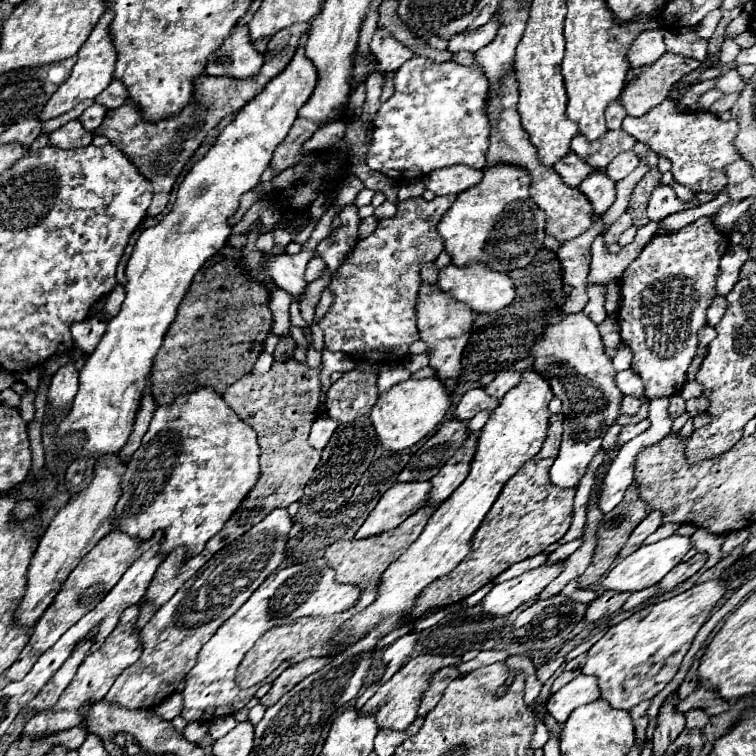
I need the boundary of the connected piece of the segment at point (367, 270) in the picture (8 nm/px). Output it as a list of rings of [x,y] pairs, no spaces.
[[[420,196],[398,202],[398,212],[392,218],[380,220],[374,234],[356,242],[348,260],[344,260],[344,264],[336,270],[336,276],[330,282],[334,302],[326,312],[326,316],[318,322],[318,326],[324,332],[328,350],[344,352],[358,360],[372,360],[384,364],[402,362],[408,356],[408,346],[420,340],[416,328],[416,304],[418,304],[418,292],[422,288],[420,268],[424,264],[432,264],[438,258],[438,254],[444,250],[436,226],[440,218],[448,212],[448,208],[454,204],[454,200],[456,196],[436,196],[432,202],[426,202]]]

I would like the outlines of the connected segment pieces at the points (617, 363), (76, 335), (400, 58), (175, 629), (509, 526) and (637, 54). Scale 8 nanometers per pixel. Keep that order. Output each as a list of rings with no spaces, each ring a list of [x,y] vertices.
[[[620,346],[618,352],[616,352],[616,356],[614,356],[614,360],[612,360],[614,370],[620,372],[620,370],[630,368],[630,360],[632,360],[632,350],[628,346]]]
[[[96,312],[92,318],[88,318],[84,322],[72,324],[72,338],[84,354],[90,354],[94,350],[94,346],[100,342],[100,338],[106,332],[106,324],[108,324],[108,320],[102,312]]]
[[[376,30],[370,42],[370,50],[378,60],[378,66],[382,72],[396,72],[404,62],[412,60],[412,52],[396,42],[392,36],[384,38],[384,30]]]
[[[274,508],[260,524],[254,524],[248,532],[244,532],[244,536],[216,552],[138,632],[142,644],[140,660],[116,678],[114,686],[104,696],[104,702],[124,708],[154,706],[160,694],[170,690],[170,686],[194,666],[196,654],[220,628],[220,624],[228,620],[282,564],[288,532],[292,527],[288,510]]]
[[[562,414],[550,416],[550,428],[542,444],[542,450],[536,456],[532,456],[532,460],[528,460],[528,464],[524,464],[524,468],[520,468],[520,472],[516,472],[516,476],[512,476],[504,484],[500,496],[496,498],[494,506],[482,520],[478,532],[474,534],[472,550],[468,552],[468,556],[450,574],[438,578],[436,582],[432,582],[428,588],[422,590],[420,600],[410,610],[412,618],[420,618],[422,614],[434,608],[460,602],[462,598],[482,588],[486,582],[492,582],[512,564],[540,554],[544,548],[558,542],[566,534],[572,522],[572,502],[576,488],[558,488],[550,482],[548,476],[550,466],[560,450],[562,422],[564,422]]]
[[[665,29],[650,30],[638,36],[638,40],[632,44],[632,50],[630,50],[630,66],[632,68],[627,74],[627,82],[636,77],[638,66],[648,66],[666,52],[665,32]]]

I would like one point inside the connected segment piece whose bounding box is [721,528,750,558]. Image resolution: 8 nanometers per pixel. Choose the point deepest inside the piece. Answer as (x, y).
(734, 539)

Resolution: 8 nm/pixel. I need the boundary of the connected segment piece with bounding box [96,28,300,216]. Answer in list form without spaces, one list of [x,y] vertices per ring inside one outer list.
[[[286,28],[282,32],[284,40],[278,40],[278,34],[274,34],[270,38],[268,52],[264,54],[264,66],[262,66],[260,74],[250,80],[232,80],[232,78],[216,78],[216,76],[200,78],[196,82],[194,102],[190,106],[186,106],[180,112],[180,116],[162,120],[158,124],[150,124],[140,116],[140,112],[132,100],[126,100],[120,108],[106,112],[106,118],[104,118],[102,126],[96,130],[96,134],[106,136],[128,158],[132,158],[134,164],[140,168],[140,172],[154,184],[154,200],[148,208],[148,216],[158,216],[166,208],[176,178],[180,176],[182,168],[192,158],[192,154],[200,148],[208,130],[212,130],[226,114],[236,112],[244,104],[248,104],[248,100],[252,100],[252,96],[260,94],[260,90],[264,90],[264,86],[288,66],[288,62],[292,60],[294,52],[300,44],[298,36],[300,36],[300,32],[296,32],[296,30],[290,32],[290,28]]]

